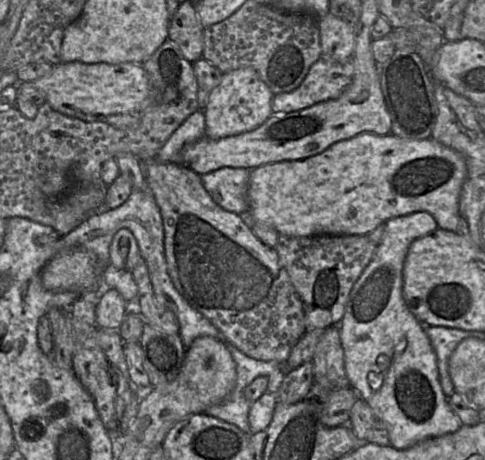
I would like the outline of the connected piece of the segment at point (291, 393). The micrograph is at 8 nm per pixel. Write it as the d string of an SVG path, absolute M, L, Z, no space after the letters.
M312 360L288 372L278 391L278 402L290 405L303 400L314 382Z

